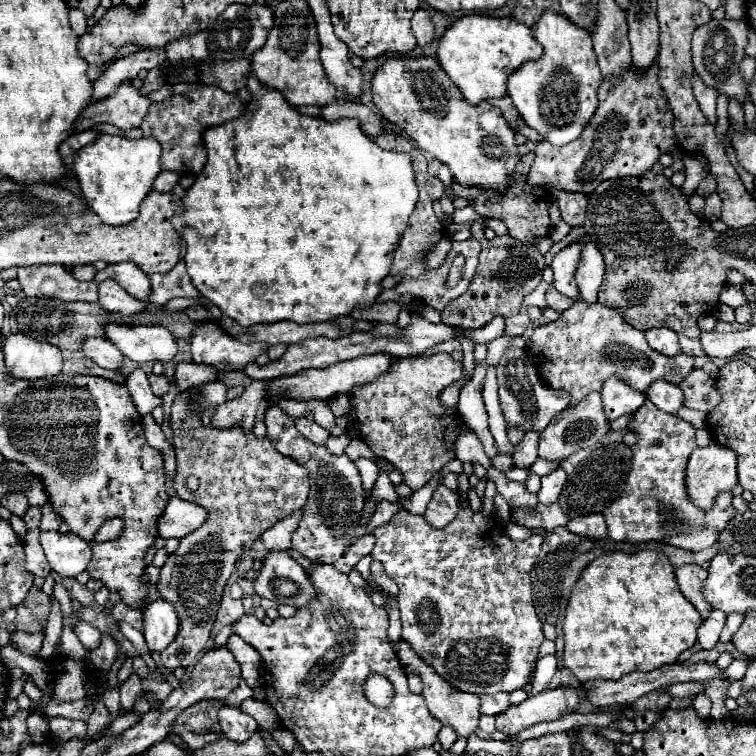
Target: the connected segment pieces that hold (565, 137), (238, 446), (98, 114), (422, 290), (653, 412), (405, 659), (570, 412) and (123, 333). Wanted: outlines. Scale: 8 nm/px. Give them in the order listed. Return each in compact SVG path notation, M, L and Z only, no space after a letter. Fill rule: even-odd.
M550 9L542 11L532 25L532 33L544 47L544 55L536 61L524 63L524 67L518 67L508 77L508 95L532 129L552 145L566 145L582 133L598 107L596 89L602 75L592 49L592 39L588 31L576 27L566 15L558 15Z
M196 389L178 393L170 415L172 447L176 453L176 495L184 501L200 503L208 511L208 523L180 539L178 549L170 553L162 565L156 583L158 593L164 601L174 605L180 621L176 639L160 653L162 663L168 669L196 663L198 655L208 645L222 589L232 575L236 561L268 527L288 517L292 511L302 509L308 499L308 473L304 467L280 455L268 437L256 437L252 431L238 427L204 427L198 399L200 393ZM188 475L198 477L200 485L196 491L186 487Z
M126 81L108 99L102 99L102 101L88 105L80 113L74 131L86 131L96 123L112 123L120 129L120 133L132 131L132 129L140 127L150 105L152 105L152 101L148 97L140 95Z
M382 133L380 137L376 137L376 143L384 149L392 149L392 151L398 151L398 153L408 153L410 159L412 159L412 165L414 165L414 175L416 175L416 185L420 189L420 197L418 197L418 203L416 203L416 209L414 213L410 215L410 223L398 243L398 249L394 251L394 259L392 259L392 271L390 275L400 275L400 283L396 283L392 289L398 293L398 295L412 295L414 299L420 299L424 305L428 307L434 307L436 311L442 311L450 299L456 299L460 297L466 289L468 289L468 283L472 281L474 271L478 266L478 253L481 251L481 245L476 239L466 239L466 241L452 241L452 249L446 257L446 261L436 267L436 269L426 269L426 257L428 253L438 245L438 241L442 241L442 237L446 237L446 229L442 225L442 221L434 215L434 209L432 209L432 201L434 199L440 199L444 195L444 189L442 189L442 181L438 177L432 177L428 175L426 171L426 157L424 153L412 143L408 141L406 137L402 135L396 135L396 133ZM462 253L466 257L466 269L464 269L464 277L462 281L454 287L454 289L446 289L444 287L444 279L448 275L448 267L452 263L452 259Z
M646 399L644 405L634 413L630 421L630 429L640 435L640 441L632 447L634 457L632 457L632 467L626 481L626 489L602 513L608 525L608 537L614 541L630 541L630 543L664 541L664 543L670 543L688 551L702 551L710 547L718 539L718 533L724 529L724 525L736 515L736 511L732 507L730 491L720 493L710 511L700 511L688 501L686 489L684 489L684 469L686 469L686 461L690 453L696 449L696 439L694 439L696 429L692 427L692 423L680 419L678 415L662 413L652 401Z
M404 639L398 641L398 659L400 659L400 665L404 667L404 671L414 671L414 673L420 675L420 679L424 683L422 695L426 699L426 707L430 709L430 713L442 725L450 725L458 733L458 737L468 739L470 735L474 735L476 725L480 721L480 697L472 695L472 693L462 693L460 689L452 687L448 681L440 679L440 675L436 675L436 671L432 671L432 667L428 667L426 663L422 663L420 655L416 655L412 651L412 647L408 647L408 643L404 643Z
M588 393L586 399L582 399L576 407L564 409L560 415L556 415L556 419L552 419L552 423L548 423L548 427L540 433L538 455L548 461L562 461L580 449L598 445L600 441L604 441L606 435L610 435L610 431L612 429L608 419L604 417L600 393Z
M118 325L104 327L104 339L112 341L132 361L172 361L178 345L162 325Z

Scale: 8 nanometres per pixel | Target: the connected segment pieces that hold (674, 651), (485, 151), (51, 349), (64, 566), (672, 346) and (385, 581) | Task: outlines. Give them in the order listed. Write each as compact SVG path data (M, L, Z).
M650 549L632 555L622 551L603 553L582 571L572 587L564 617L564 667L568 667L580 683L620 679L632 671L652 671L666 663L674 663L684 649L692 647L700 623L700 613L680 593L672 565L664 553Z
M388 57L372 77L372 99L382 117L406 131L430 157L446 163L460 185L482 185L484 189L504 191L508 177L516 167L518 153L514 147L514 131L502 117L500 109L490 103L470 105L462 99L456 85L450 83L444 69L432 57Z
M12 333L4 341L6 369L16 379L54 377L62 371L62 353L56 345Z
M42 531L40 543L46 553L46 559L62 577L76 577L82 571L86 571L86 565L90 563L90 543L80 539L78 535L60 533L60 531Z
M660 327L660 329L648 329L646 331L646 341L652 349L660 351L662 355L678 355L680 353L680 345L678 345L678 335L674 331L670 331L668 327Z
M372 561L372 573L370 573L370 577L372 577L374 583L378 583L390 595L398 595L398 585L384 573L384 567L382 567L380 561Z

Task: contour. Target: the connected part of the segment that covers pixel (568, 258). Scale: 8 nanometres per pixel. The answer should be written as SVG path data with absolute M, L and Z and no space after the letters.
M584 241L570 243L560 253L556 253L556 257L550 265L554 271L554 289L558 289L562 295L566 295L574 301L578 301L578 297L580 297L576 281L574 281L574 273L576 273L578 261L582 259L582 245L584 245Z

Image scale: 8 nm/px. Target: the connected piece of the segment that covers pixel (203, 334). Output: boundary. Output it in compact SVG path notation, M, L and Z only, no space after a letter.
M202 321L192 331L192 359L196 363L214 365L218 371L242 369L256 359L258 353L266 351L266 345L252 343L244 345L232 335L224 335L216 321Z

